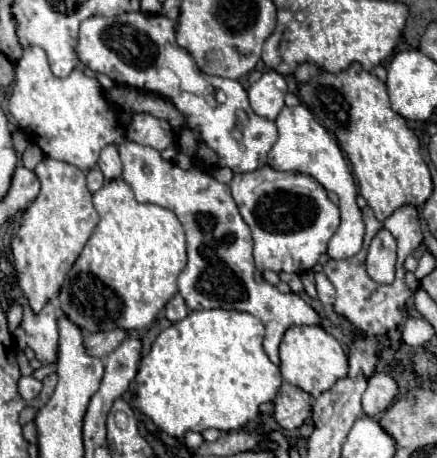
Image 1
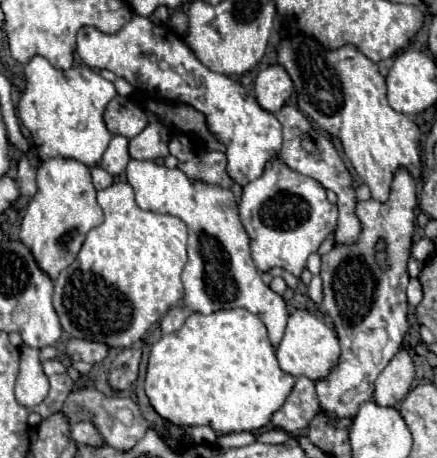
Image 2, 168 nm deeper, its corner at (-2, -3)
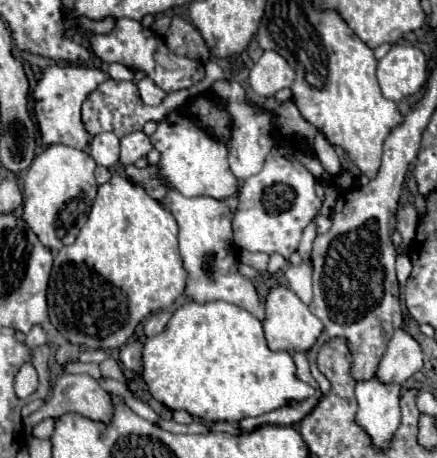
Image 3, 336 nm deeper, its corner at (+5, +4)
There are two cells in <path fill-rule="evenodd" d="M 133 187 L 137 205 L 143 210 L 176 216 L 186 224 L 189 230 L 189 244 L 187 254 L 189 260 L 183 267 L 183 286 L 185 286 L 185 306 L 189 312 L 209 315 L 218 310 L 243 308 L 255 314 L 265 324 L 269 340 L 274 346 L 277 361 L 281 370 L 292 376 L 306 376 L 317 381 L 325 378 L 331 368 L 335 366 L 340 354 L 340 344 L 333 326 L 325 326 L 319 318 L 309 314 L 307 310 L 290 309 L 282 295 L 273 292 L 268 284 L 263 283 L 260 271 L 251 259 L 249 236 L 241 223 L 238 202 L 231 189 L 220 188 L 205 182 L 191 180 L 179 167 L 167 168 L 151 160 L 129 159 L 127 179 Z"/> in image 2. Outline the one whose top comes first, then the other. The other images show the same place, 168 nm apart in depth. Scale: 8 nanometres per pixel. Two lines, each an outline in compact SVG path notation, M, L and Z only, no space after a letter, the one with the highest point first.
M129 159L126 180L133 187L140 208L176 216L189 230L189 260L182 272L187 310L205 315L224 309L248 310L263 321L272 346L277 347L284 336L291 309L282 295L263 283L251 259L249 236L241 223L238 202L231 189L191 180L179 167L167 168L151 160Z
M299 307L290 311L284 336L274 350L281 370L292 376L306 376L317 381L325 378L335 366L339 359L340 344L331 324L327 323L328 326L325 326L319 318L301 309L302 307Z

